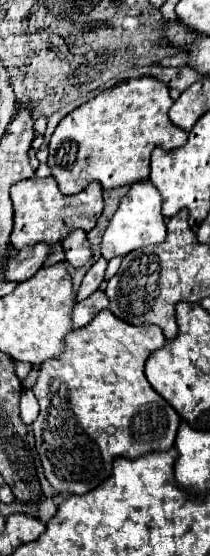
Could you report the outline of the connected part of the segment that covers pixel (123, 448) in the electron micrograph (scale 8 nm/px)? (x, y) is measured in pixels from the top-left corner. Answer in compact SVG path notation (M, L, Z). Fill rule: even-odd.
M108 308L98 312L96 318L66 336L66 348L60 356L46 360L38 370L38 380L32 388L40 402L40 414L32 424L36 452L40 456L44 476L58 492L86 494L98 488L112 472L112 458L138 458L150 450L166 452L174 446L176 430L180 424L178 412L150 386L144 374L148 356L162 348L166 342L158 326L132 326L116 318Z

